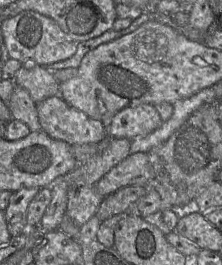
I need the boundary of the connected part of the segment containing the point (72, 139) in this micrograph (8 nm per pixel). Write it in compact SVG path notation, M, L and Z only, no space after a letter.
M61 97L36 103L41 131L70 145L96 144L107 138L103 122L69 106Z

